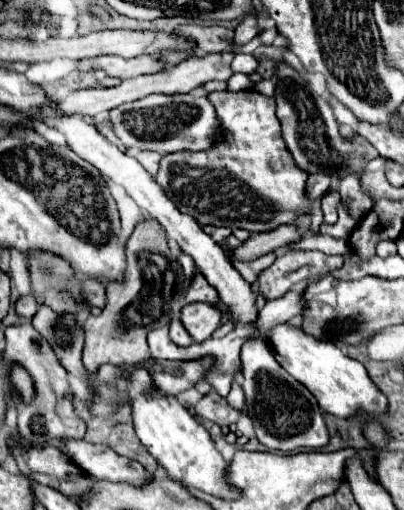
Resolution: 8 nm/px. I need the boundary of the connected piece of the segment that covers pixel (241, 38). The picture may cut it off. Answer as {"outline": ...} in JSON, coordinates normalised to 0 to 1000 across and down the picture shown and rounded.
{"outline":[[[606,31],[601,43],[582,55],[582,75],[572,82],[572,98],[587,102],[601,86],[621,82],[636,71],[641,55],[636,55],[636,35],[631,31]]]}

